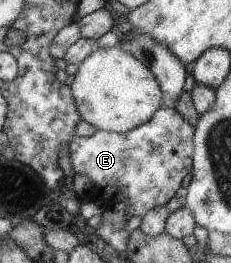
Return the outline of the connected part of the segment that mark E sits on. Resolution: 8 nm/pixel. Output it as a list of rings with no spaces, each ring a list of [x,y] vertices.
[[[160,107],[153,117],[144,124],[125,133],[113,133],[97,130],[92,136],[74,136],[69,144],[69,157],[75,173],[86,175],[93,182],[94,196],[101,197],[106,206],[114,206],[117,202],[129,200],[131,216],[144,216],[147,210],[166,205],[182,186],[186,174],[193,167],[195,144],[195,127],[193,127],[175,107]]]

